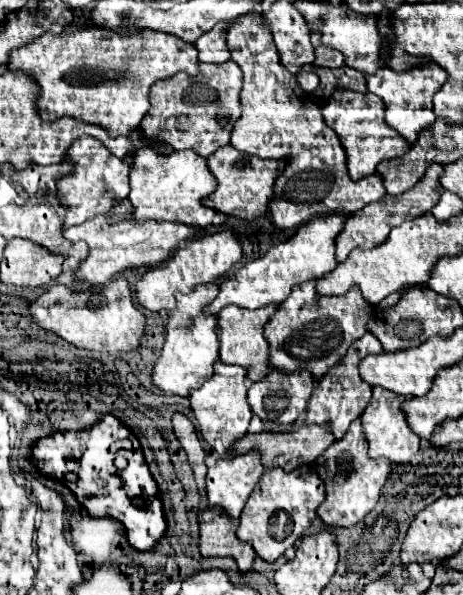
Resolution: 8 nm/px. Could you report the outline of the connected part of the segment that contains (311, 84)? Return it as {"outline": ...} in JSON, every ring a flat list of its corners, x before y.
{"outline":[[302,70,302,72,298,74,298,84,300,84,300,88,302,88,304,92,314,92,314,90,318,88,318,76,316,76,316,72,306,72,306,70]]}

